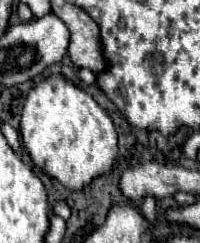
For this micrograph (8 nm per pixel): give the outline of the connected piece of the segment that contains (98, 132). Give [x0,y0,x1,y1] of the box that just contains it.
[20,75,118,189]

